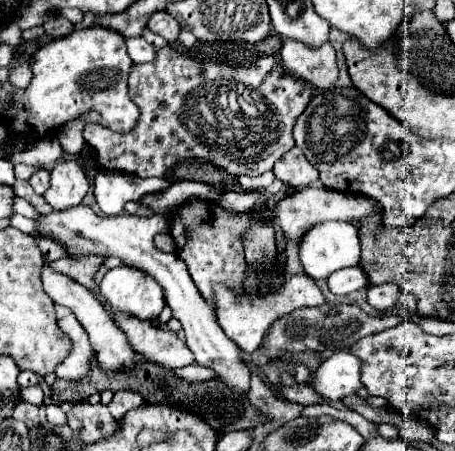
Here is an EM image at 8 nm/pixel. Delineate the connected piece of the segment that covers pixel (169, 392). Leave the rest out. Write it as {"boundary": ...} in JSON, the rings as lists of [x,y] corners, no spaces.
{"boundary":[[[136,355],[136,365],[132,371],[118,371],[118,373],[104,373],[98,367],[98,359],[90,361],[90,373],[78,381],[64,381],[64,379],[56,379],[56,383],[52,385],[52,393],[50,399],[56,403],[64,403],[64,401],[80,401],[86,399],[90,393],[100,393],[104,389],[110,391],[120,391],[120,389],[128,389],[134,393],[140,393],[142,397],[146,397],[146,403],[150,405],[174,405],[174,407],[182,407],[192,411],[194,415],[198,415],[200,419],[204,419],[216,433],[230,433],[230,431],[238,431],[238,429],[248,429],[248,427],[256,427],[266,423],[266,417],[262,417],[260,411],[254,409],[254,405],[250,403],[246,393],[238,393],[232,391],[222,379],[208,379],[202,383],[188,383],[184,379],[174,377],[172,371],[158,371],[158,363],[148,361],[142,355]]]}

